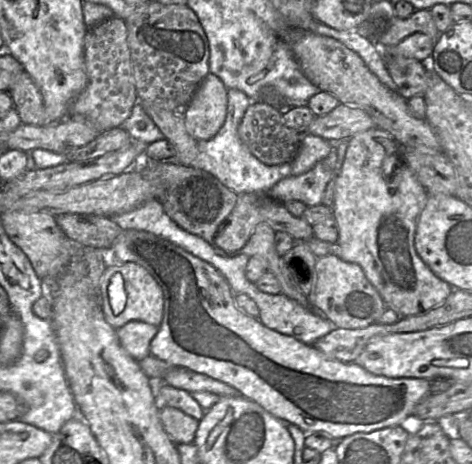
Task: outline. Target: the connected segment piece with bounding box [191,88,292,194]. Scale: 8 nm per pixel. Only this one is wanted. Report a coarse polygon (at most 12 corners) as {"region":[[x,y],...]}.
{"region":[[228,89],[225,123],[191,167],[237,194],[266,194],[291,175],[250,152],[238,127],[252,100]]}

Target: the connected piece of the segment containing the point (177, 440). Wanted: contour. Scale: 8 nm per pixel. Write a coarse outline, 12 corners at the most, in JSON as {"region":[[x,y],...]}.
{"region":[[173,407],[159,418],[175,444],[193,444],[198,420]]}

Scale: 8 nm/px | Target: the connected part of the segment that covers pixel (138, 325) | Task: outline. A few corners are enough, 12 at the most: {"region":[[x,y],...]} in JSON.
{"region":[[134,320],[117,330],[121,345],[136,360],[151,355],[159,327]]}

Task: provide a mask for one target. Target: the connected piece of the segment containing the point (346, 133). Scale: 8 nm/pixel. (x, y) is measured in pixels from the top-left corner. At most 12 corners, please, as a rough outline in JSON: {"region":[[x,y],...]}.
{"region":[[340,103],[306,133],[336,143],[374,127],[364,110]]}

